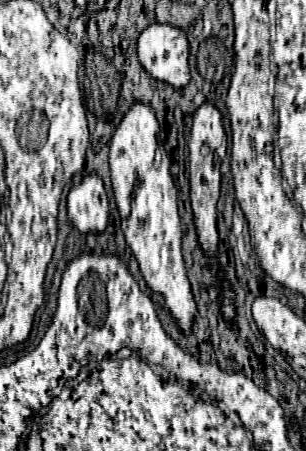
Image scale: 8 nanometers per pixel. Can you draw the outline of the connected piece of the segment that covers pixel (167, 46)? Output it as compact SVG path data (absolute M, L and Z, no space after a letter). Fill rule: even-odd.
M161 23L149 25L139 37L137 55L145 71L157 81L165 81L175 89L183 89L191 79L189 77L189 41L179 27L161 25Z

